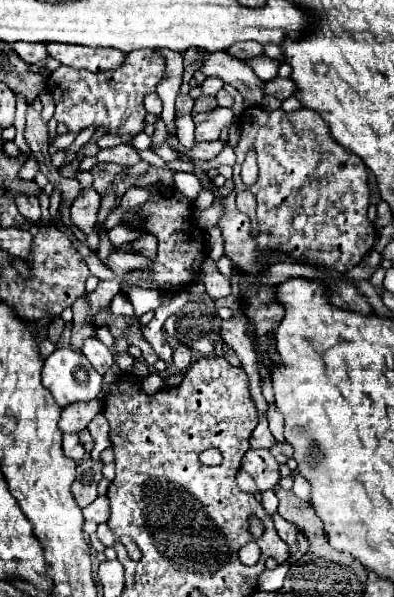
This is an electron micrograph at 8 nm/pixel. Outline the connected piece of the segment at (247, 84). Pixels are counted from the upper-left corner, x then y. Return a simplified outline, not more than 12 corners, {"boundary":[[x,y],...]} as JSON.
{"boundary":[[185,52],[185,64],[203,62],[207,76],[219,76],[243,94],[247,106],[261,104],[261,82],[243,60],[227,52],[203,56]]}

